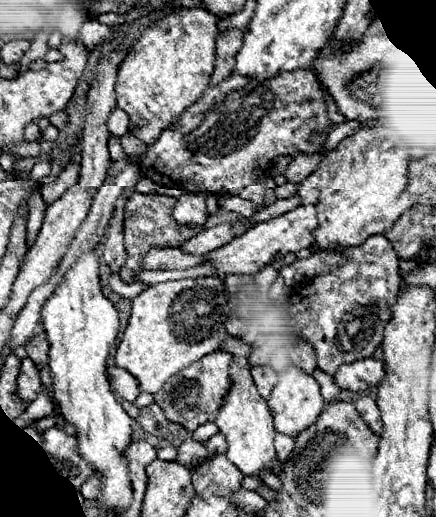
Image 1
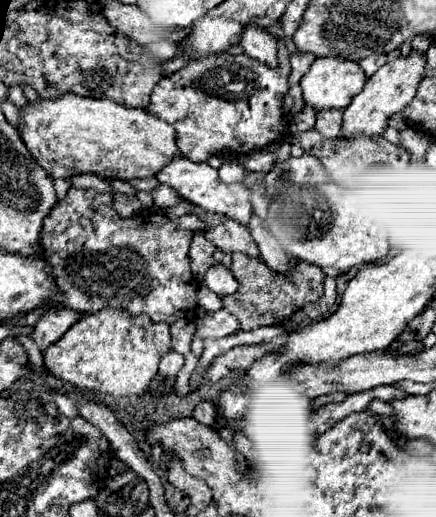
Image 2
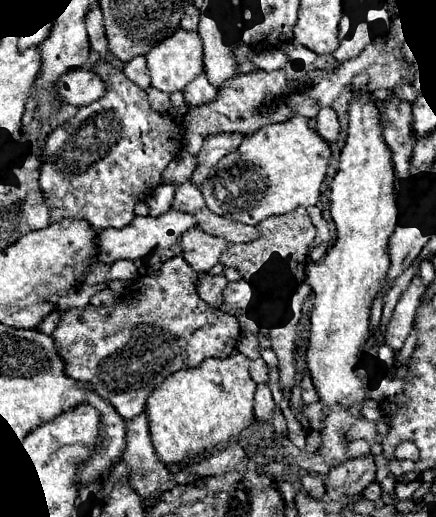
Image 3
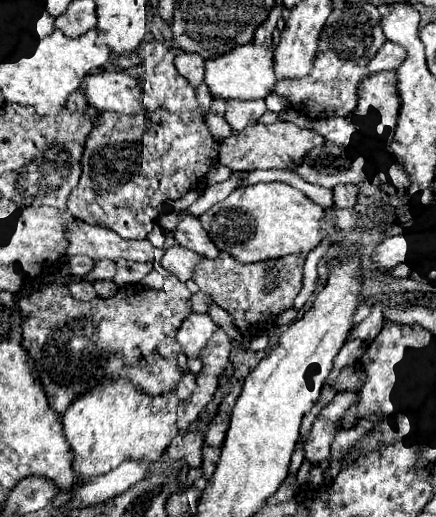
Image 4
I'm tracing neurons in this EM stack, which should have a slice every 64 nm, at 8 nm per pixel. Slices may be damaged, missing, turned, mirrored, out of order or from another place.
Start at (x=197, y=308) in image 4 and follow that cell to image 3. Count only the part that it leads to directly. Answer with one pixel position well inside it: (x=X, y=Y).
(x=211, y=288)

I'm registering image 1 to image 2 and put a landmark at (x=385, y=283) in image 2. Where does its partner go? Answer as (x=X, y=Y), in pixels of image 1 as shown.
(x=96, y=343)

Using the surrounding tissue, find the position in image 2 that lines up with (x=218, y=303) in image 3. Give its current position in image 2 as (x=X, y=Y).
(x=195, y=278)

